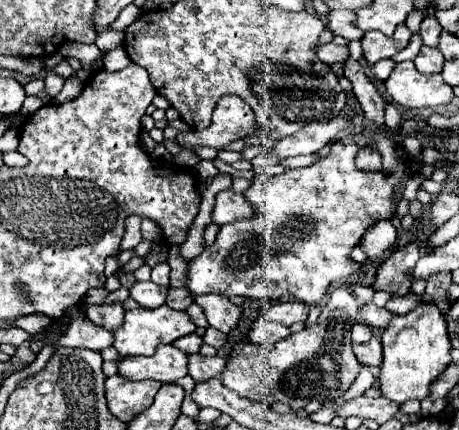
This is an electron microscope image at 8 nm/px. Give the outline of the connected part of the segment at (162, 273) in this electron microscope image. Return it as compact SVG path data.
M158 263L158 265L152 269L152 281L158 283L158 285L168 285L168 283L170 283L168 273L170 273L168 263Z

